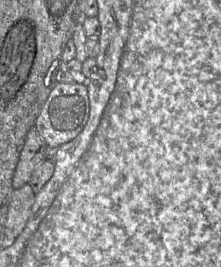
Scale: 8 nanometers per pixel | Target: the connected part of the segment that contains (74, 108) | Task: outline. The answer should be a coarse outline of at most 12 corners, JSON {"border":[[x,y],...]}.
{"border":[[83,80],[57,83],[34,128],[48,146],[75,138],[89,118]]}

